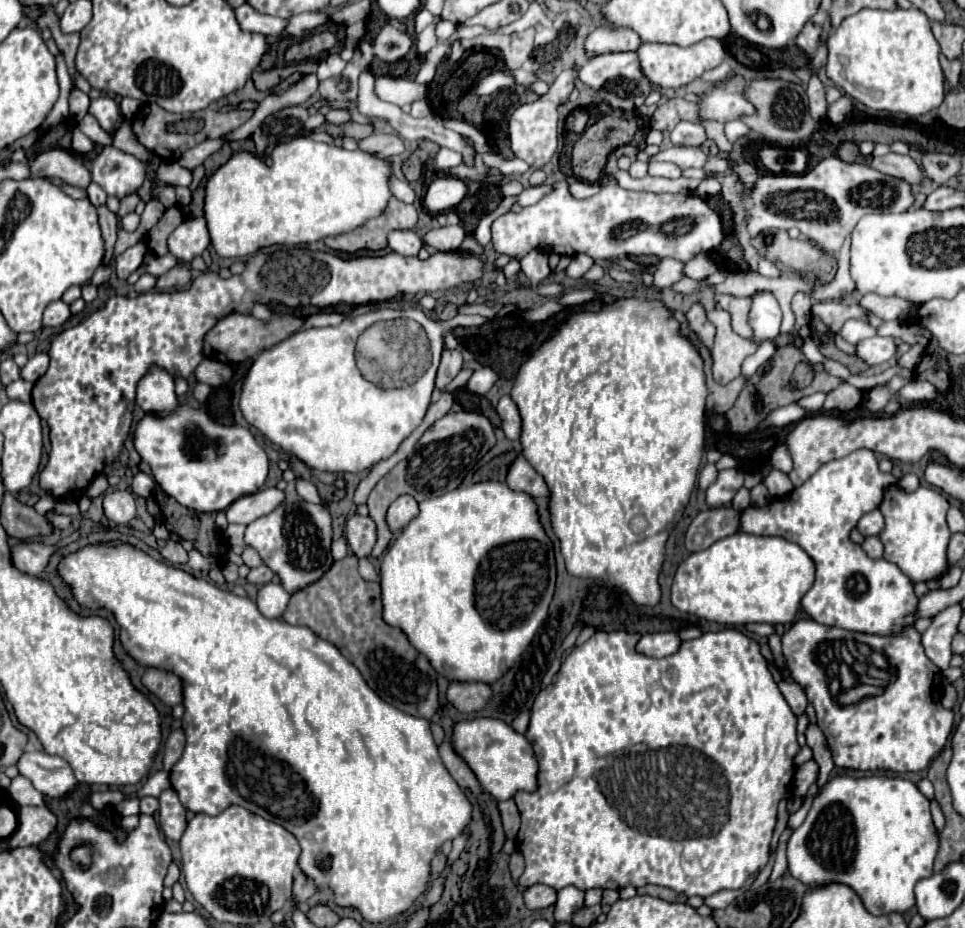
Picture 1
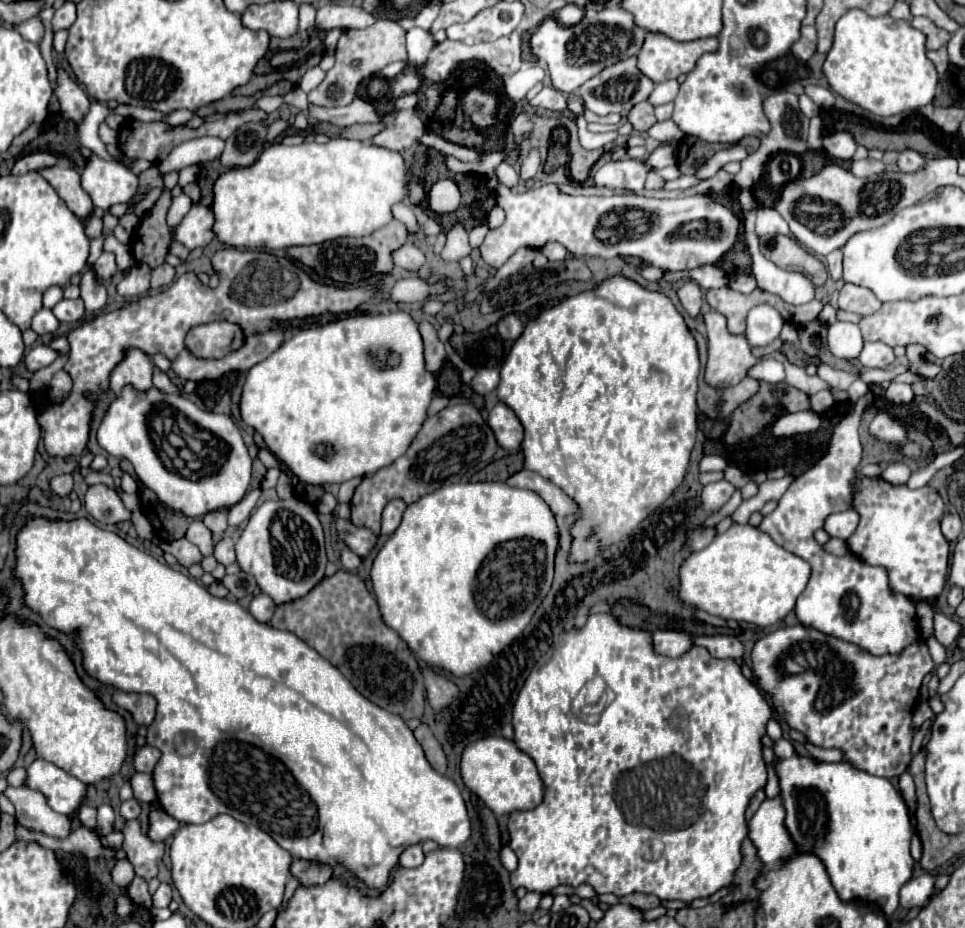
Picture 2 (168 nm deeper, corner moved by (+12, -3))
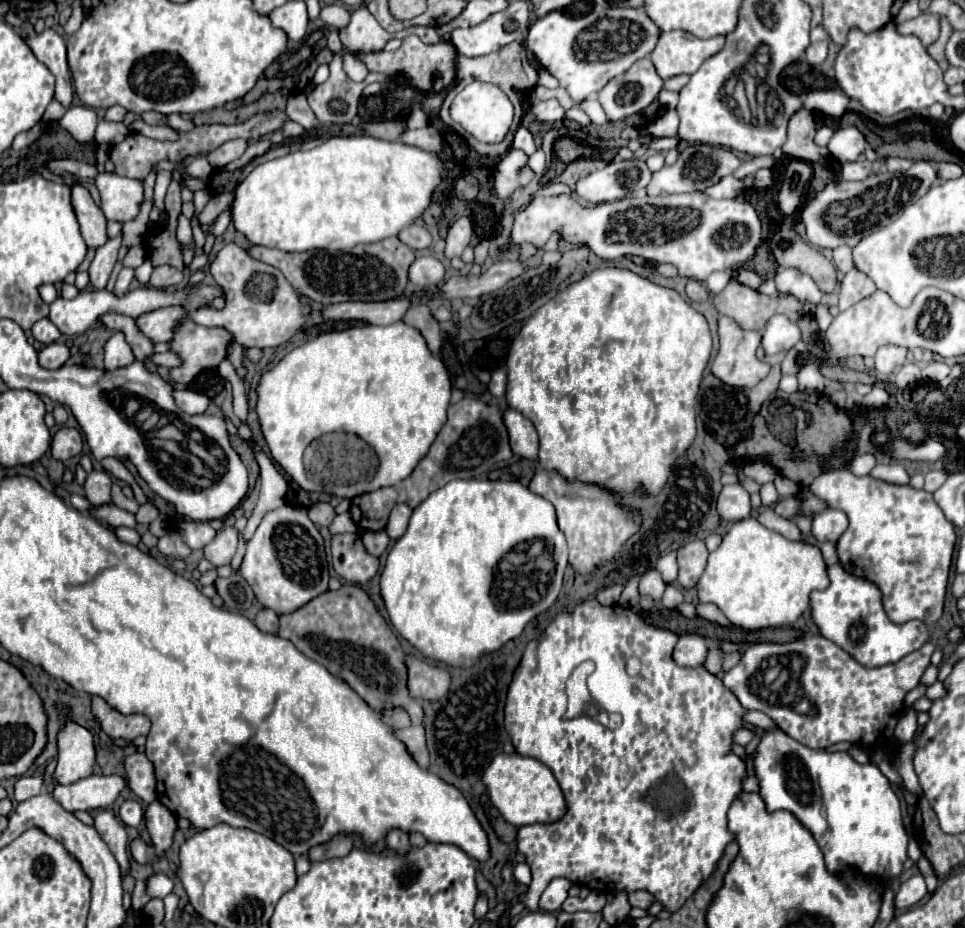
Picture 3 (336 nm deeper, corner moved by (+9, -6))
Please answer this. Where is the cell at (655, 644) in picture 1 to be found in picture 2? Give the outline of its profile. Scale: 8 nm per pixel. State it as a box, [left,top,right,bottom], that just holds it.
[653,631,693,659]

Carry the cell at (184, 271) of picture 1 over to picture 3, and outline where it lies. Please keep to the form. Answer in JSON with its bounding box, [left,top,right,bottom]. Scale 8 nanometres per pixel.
[150,266,182,288]

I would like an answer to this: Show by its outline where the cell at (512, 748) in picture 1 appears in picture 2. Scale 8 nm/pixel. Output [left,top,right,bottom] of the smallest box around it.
[461,737,543,815]

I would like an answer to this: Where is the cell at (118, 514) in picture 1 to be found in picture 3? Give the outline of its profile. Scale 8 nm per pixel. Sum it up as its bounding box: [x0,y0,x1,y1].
[84,470,112,506]

